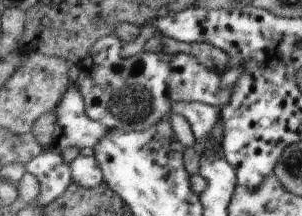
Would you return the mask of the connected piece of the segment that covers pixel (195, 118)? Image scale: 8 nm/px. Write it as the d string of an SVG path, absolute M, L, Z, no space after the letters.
M187 102L173 103L172 112L183 115L189 121L196 143L200 146L200 153L203 153L201 143L211 141L211 131L215 127L215 123L220 120L219 111L203 102Z

